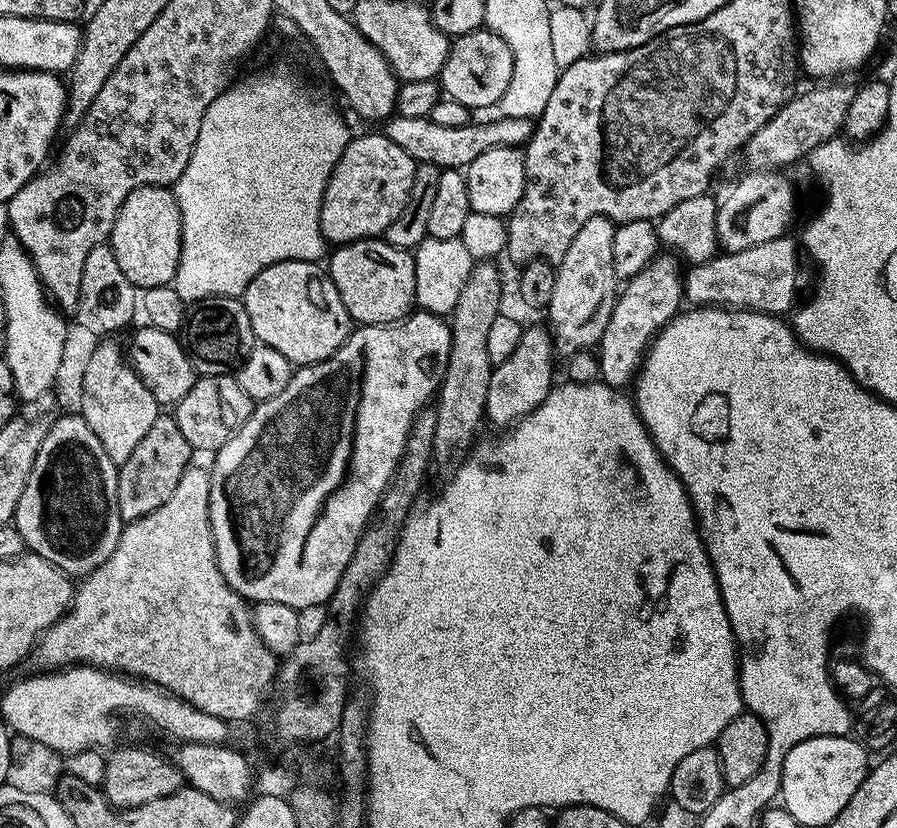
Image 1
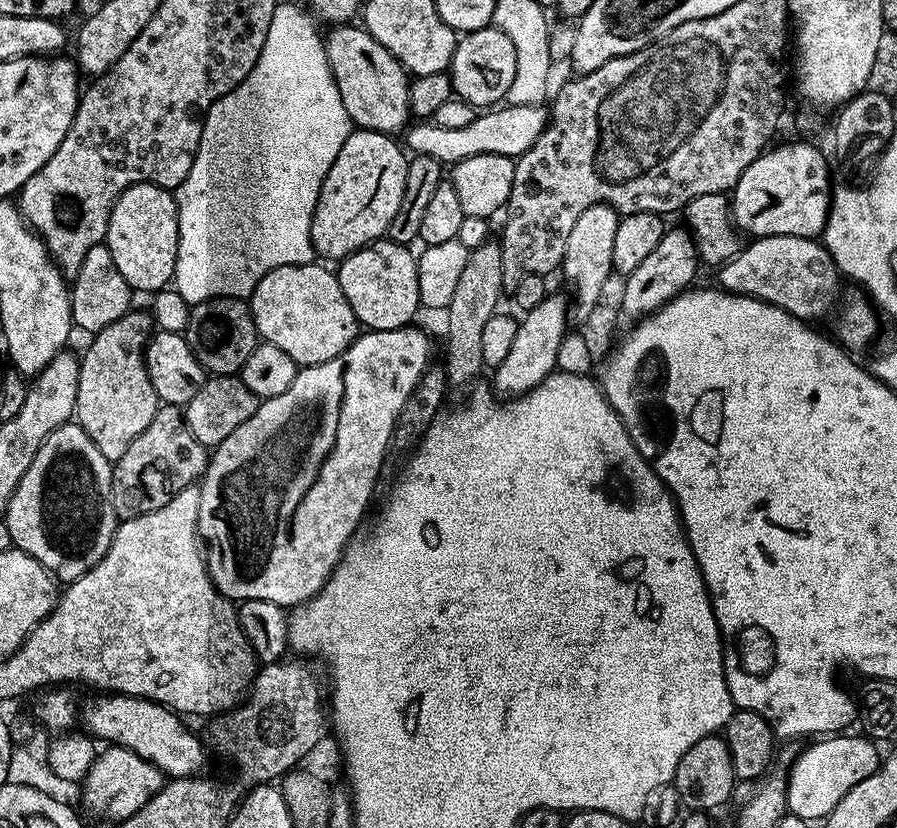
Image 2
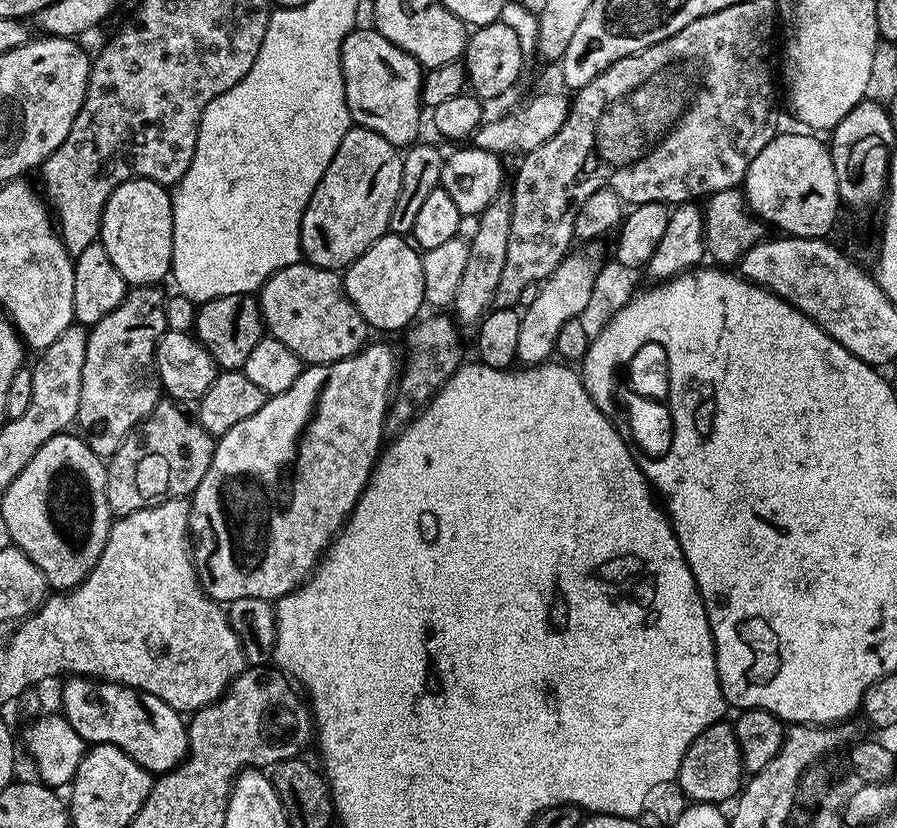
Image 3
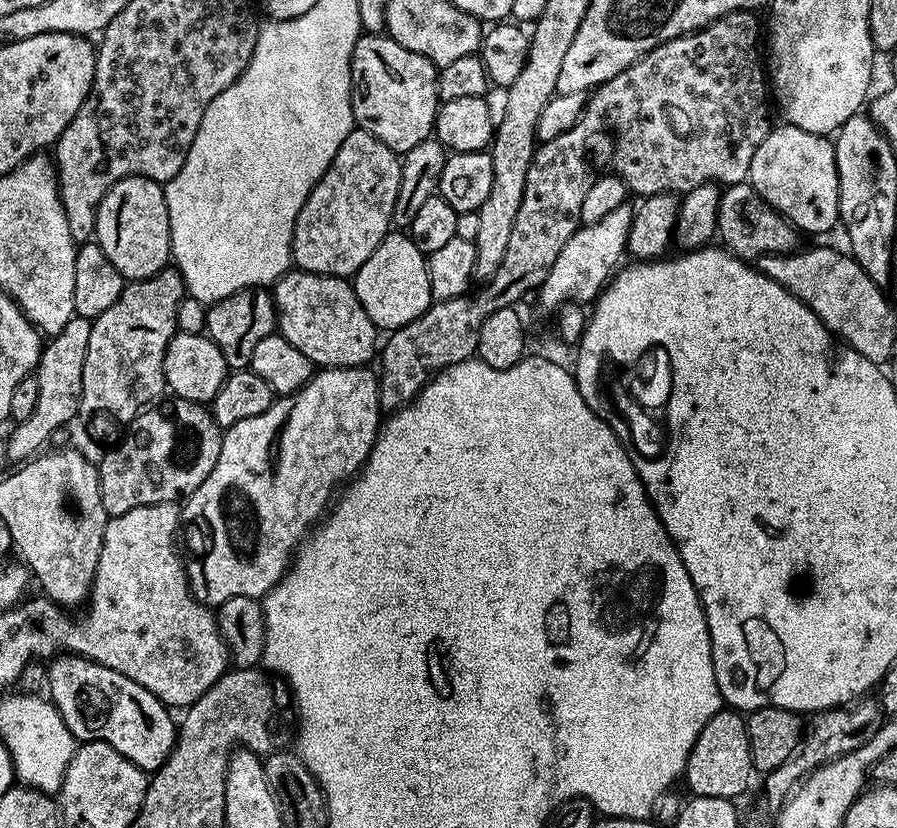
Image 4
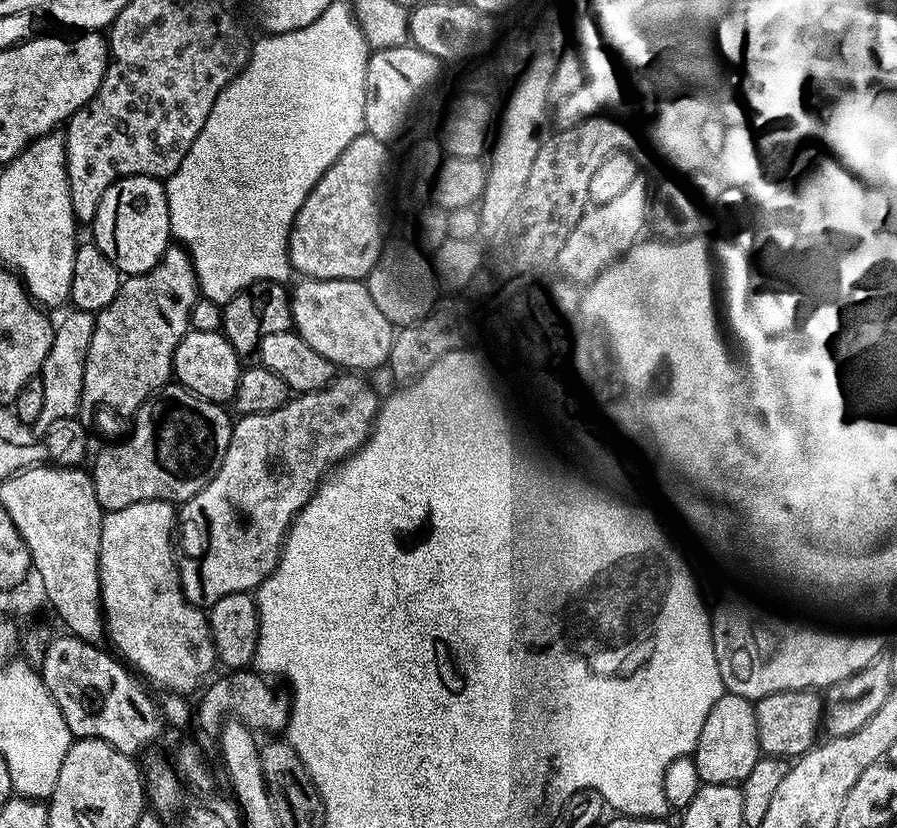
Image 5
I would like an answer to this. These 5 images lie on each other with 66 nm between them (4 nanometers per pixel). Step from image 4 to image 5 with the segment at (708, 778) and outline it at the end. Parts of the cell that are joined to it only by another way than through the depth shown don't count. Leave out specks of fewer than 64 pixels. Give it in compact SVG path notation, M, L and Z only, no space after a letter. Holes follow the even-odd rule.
M720 696L718 702L714 702L714 710L706 714L702 734L698 734L694 753L697 781L700 784L739 785L749 776L761 757L753 703L737 696Z

